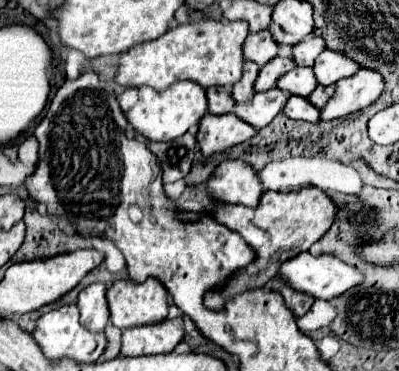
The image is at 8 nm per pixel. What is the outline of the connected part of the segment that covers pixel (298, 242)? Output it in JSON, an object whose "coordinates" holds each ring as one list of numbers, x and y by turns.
{"coordinates":[[307,186,301,190,293,190,293,192,267,190,267,192,263,192,257,208,219,202,213,216,219,224,237,232,257,252,257,258,245,270,237,272,225,284,223,292,209,292,207,294,205,306,211,310,217,310,217,308,223,308,223,304,229,296,241,294,247,288,265,286,275,276,275,272,279,272,279,264,283,264,283,260,289,260,291,256,297,256,299,252,307,252,335,222,337,204,323,190]]}

